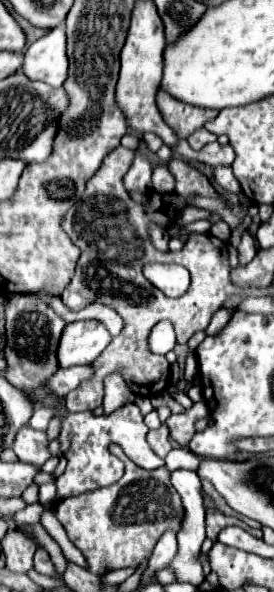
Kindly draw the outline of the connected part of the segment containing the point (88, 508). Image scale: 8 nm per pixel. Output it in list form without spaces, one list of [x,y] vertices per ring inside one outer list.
[[[110,444],[110,452],[126,464],[124,478],[106,488],[58,500],[52,506],[54,516],[64,526],[70,542],[84,554],[88,570],[98,576],[126,566],[140,566],[152,554],[158,538],[166,530],[178,534],[184,520],[180,494],[172,486],[166,466],[144,470],[128,460],[118,444]]]

